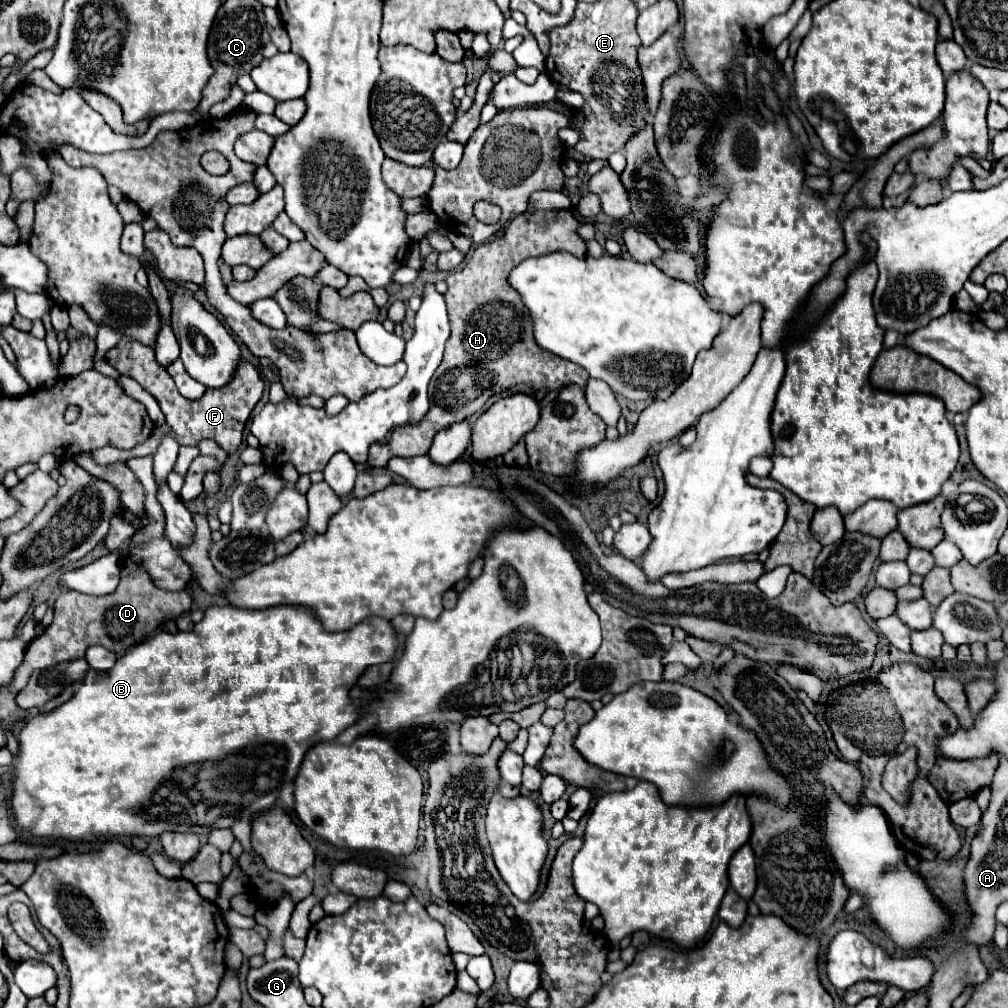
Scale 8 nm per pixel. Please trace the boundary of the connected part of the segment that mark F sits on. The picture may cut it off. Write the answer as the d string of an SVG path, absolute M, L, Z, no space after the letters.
M123 338L115 348L105 352L105 358L113 368L117 368L121 374L127 374L129 378L137 380L153 398L157 398L157 402L165 414L167 426L175 434L175 440L181 446L197 446L203 438L211 438L227 454L233 454L243 440L241 436L243 436L245 422L261 399L263 386L265 386L259 372L249 362L241 360L239 368L235 372L235 378L227 386L217 388L217 390L207 390L201 400L187 400L179 394L179 390L175 388L175 382L169 378L165 368L155 360L151 346L145 346L131 338Z

